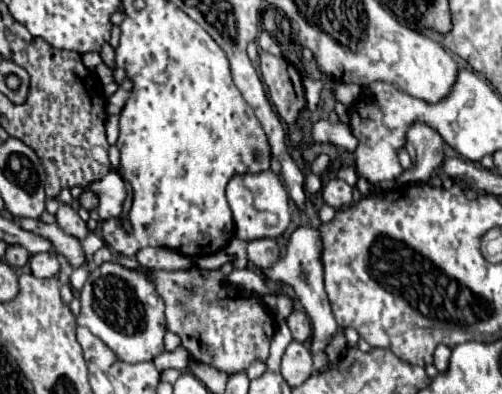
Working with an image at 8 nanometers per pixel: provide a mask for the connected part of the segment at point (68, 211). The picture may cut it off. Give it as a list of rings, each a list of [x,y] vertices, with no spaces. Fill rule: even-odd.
[[[61,204],[61,206],[59,206],[55,218],[57,218],[57,224],[59,224],[59,228],[61,228],[63,232],[67,232],[67,234],[71,234],[71,236],[75,236],[75,238],[79,238],[79,240],[83,240],[83,238],[87,238],[87,236],[91,234],[89,228],[87,228],[87,224],[85,224],[85,222],[81,220],[81,216],[77,214],[77,210],[73,210],[73,208],[67,206],[67,204]]]

